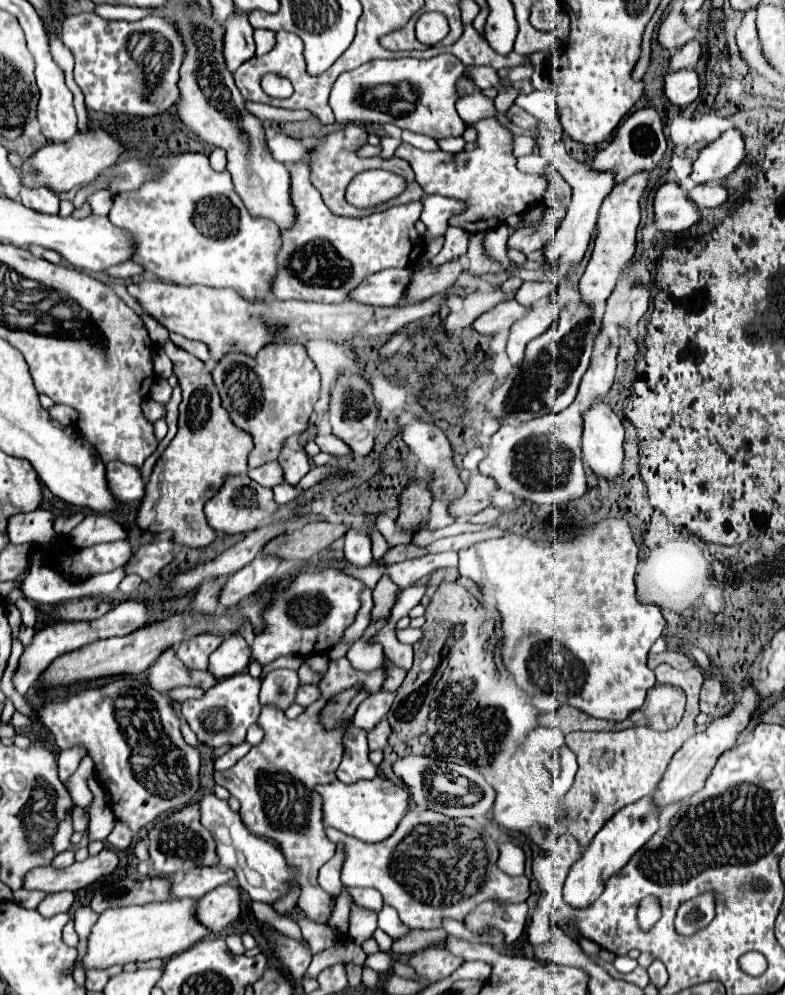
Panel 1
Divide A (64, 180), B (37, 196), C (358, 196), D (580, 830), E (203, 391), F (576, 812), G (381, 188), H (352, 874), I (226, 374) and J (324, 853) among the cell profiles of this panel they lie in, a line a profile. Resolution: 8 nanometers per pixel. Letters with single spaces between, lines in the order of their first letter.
A
B
C G
D F
E
H
I
J

